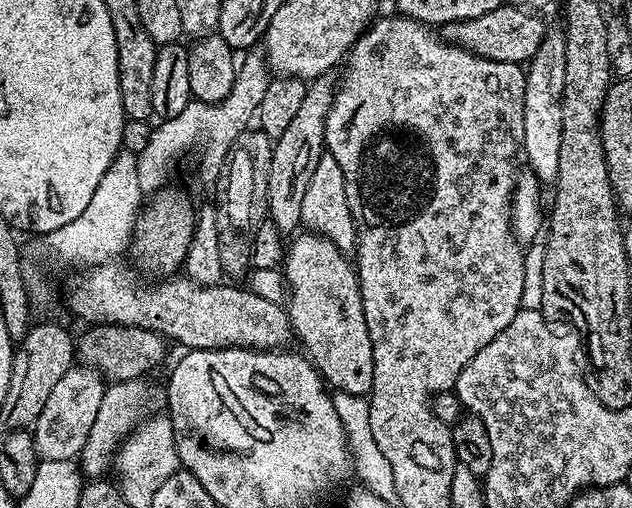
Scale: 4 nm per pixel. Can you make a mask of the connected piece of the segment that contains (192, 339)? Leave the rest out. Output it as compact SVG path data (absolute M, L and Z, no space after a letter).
M109 263L106 265L95 265L92 269L83 271L76 271L71 274L72 278L68 281L68 309L80 321L88 321L89 326L93 325L129 325L130 327L138 327L146 331L154 331L159 333L161 337L167 339L169 342L177 341L180 345L185 345L185 350L191 351L193 349L278 349L283 350L284 345L289 340L293 340L294 334L292 331L292 324L288 321L287 308L281 303L270 302L269 299L264 299L258 295L249 292L247 288L239 289L239 284L236 283L221 283L219 285L195 285L190 277L183 275L172 275L167 279L156 279L151 283L153 285L140 285L141 278L139 276L132 277L133 270L127 264L116 265L120 263Z

